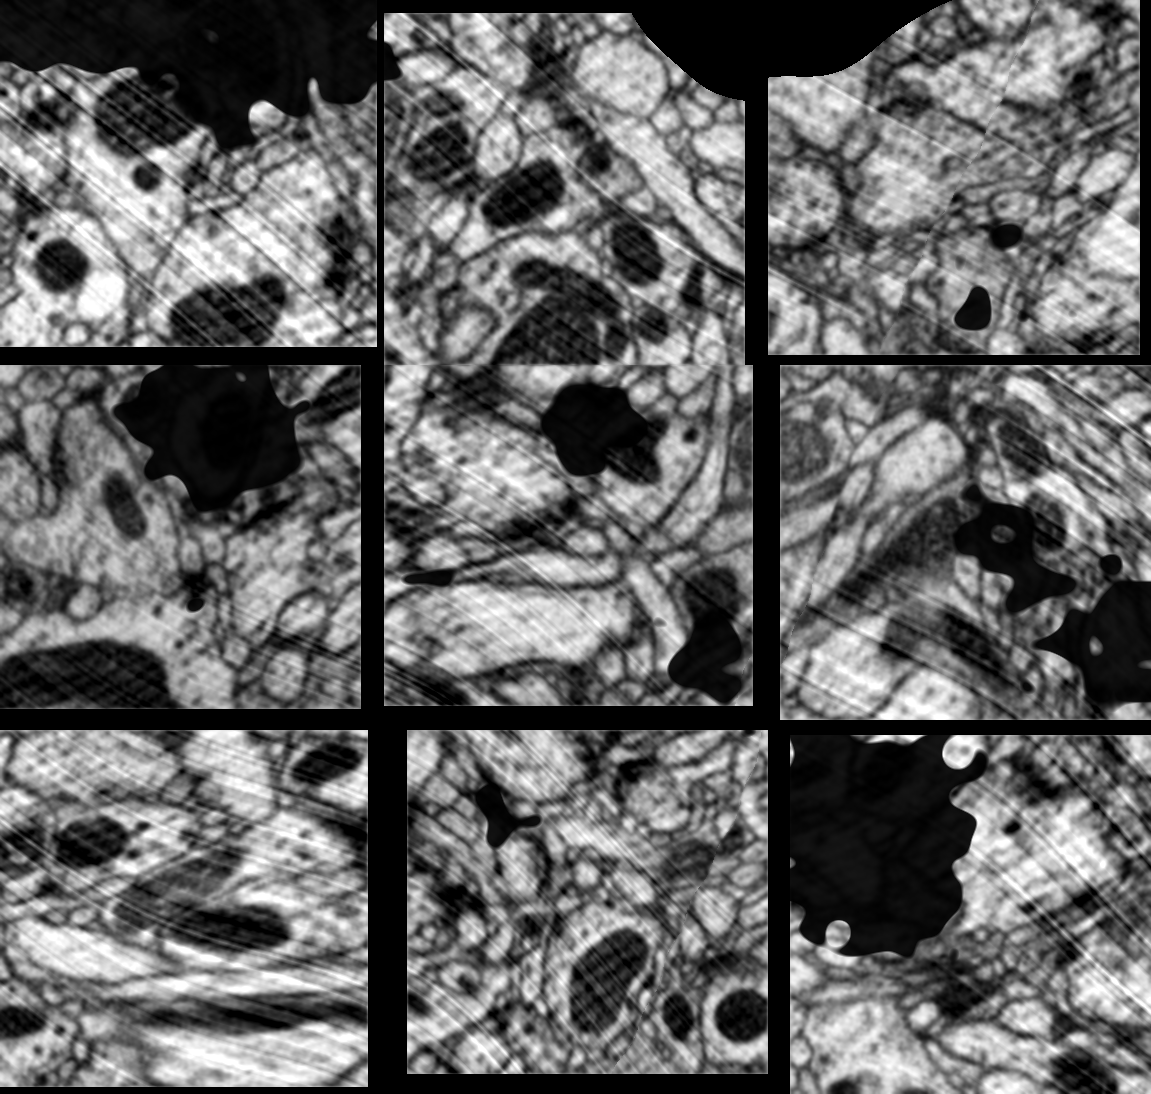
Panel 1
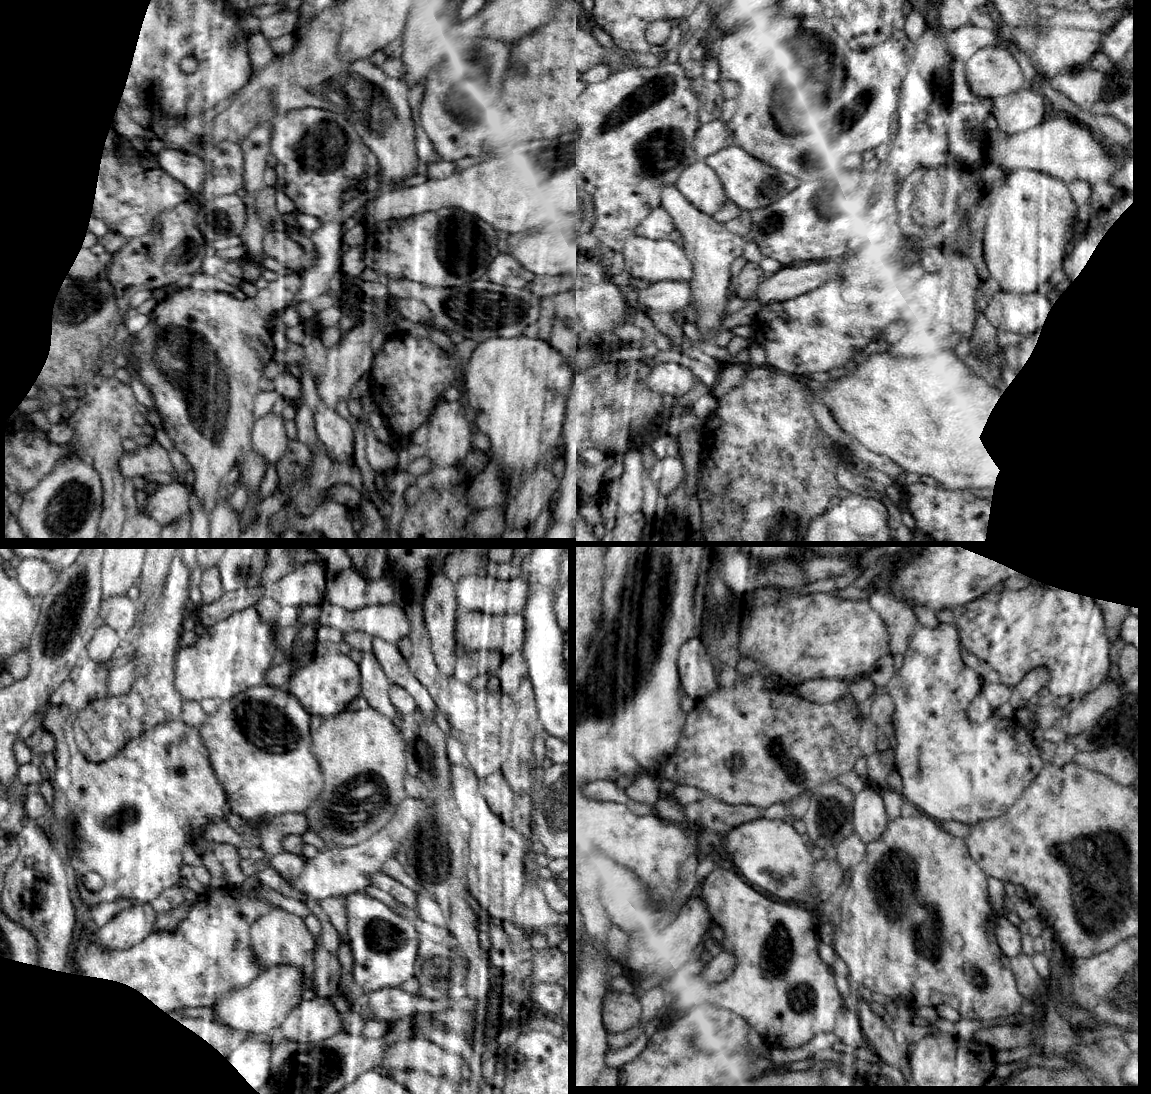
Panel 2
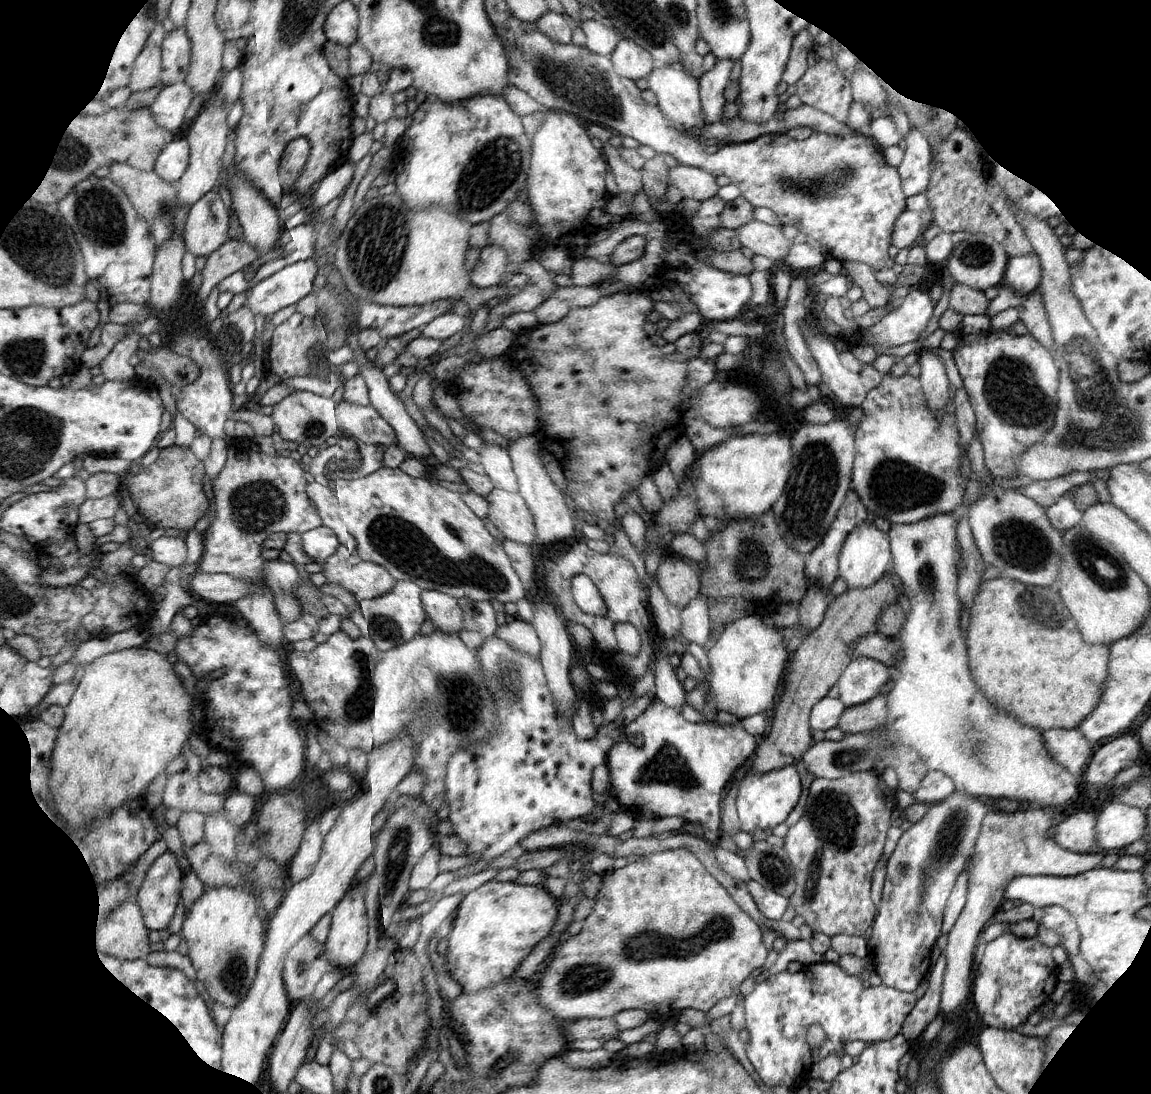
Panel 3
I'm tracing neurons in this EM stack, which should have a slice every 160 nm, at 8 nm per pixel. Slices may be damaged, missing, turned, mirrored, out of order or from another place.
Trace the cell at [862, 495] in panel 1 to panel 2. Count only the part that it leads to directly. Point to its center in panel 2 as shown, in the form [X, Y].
[498, 796]

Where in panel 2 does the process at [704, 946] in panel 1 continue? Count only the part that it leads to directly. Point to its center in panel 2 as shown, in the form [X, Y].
[151, 463]

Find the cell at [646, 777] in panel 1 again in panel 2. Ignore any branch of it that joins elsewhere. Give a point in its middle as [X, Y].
[374, 688]

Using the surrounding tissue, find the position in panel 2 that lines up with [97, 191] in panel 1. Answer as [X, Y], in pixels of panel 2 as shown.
[1042, 809]

